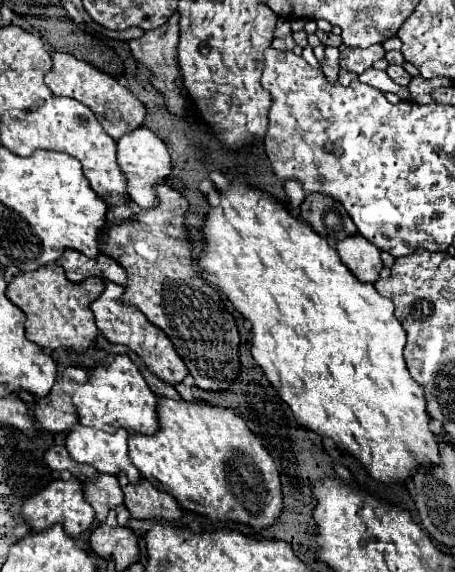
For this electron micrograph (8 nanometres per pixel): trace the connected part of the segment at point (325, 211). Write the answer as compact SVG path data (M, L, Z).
M307 195L301 205L301 219L311 225L315 233L325 237L331 247L357 233L347 211L337 201L331 201L331 197Z

